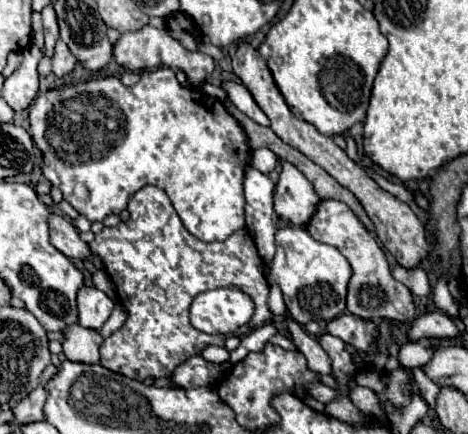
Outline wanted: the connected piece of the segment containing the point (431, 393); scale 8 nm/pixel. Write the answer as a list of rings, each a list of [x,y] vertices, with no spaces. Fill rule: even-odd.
[[[414,368],[414,370],[412,370],[412,376],[414,376],[414,382],[416,382],[416,386],[418,386],[420,396],[426,400],[428,406],[434,406],[440,388],[438,388],[438,386],[436,386],[420,368]]]

